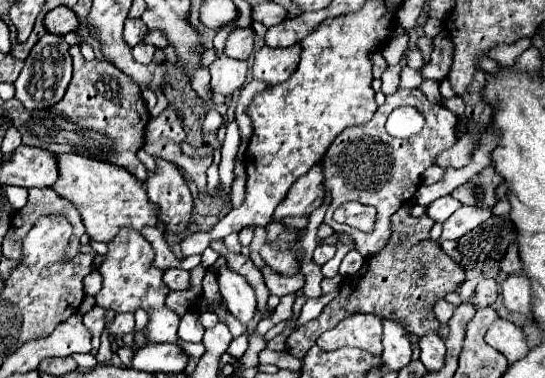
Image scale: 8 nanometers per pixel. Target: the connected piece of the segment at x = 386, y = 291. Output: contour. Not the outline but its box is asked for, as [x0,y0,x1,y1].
[287,205,465,359]

